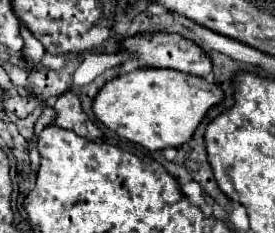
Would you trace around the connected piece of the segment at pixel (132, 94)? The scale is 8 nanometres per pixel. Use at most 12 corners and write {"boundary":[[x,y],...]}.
{"boundary":[[142,67],[108,81],[96,117],[148,151],[188,143],[224,91]]}

